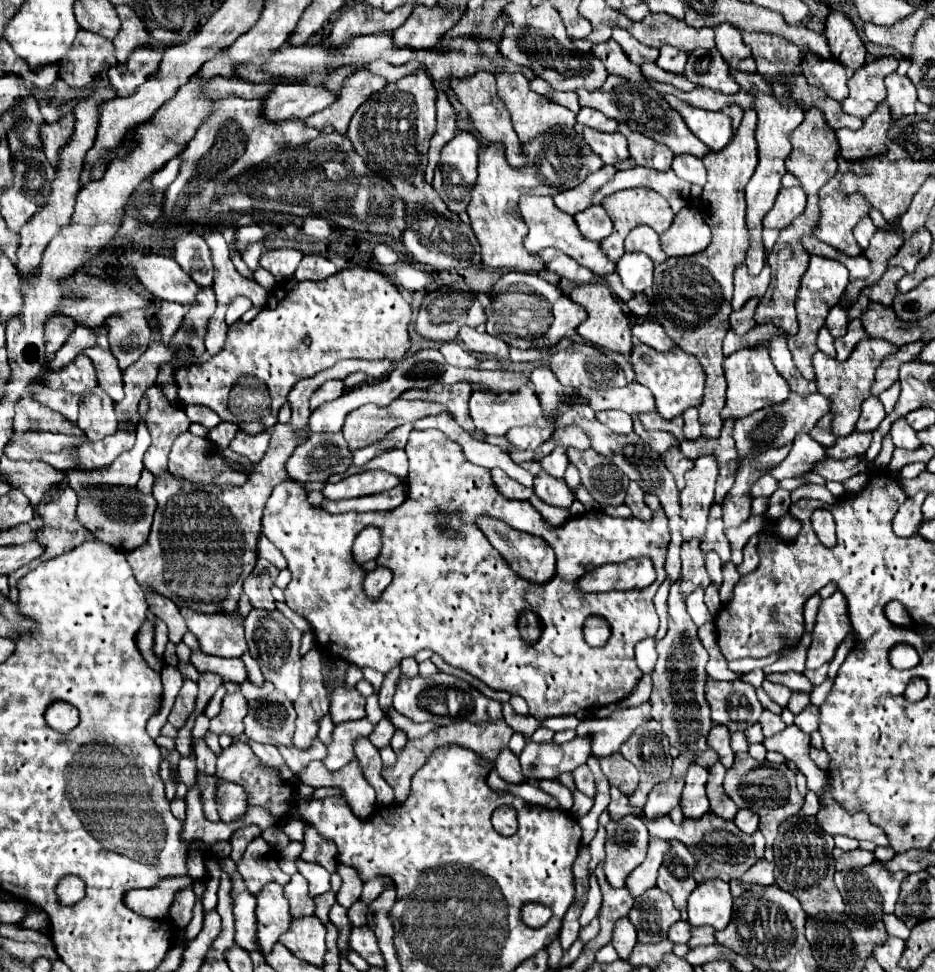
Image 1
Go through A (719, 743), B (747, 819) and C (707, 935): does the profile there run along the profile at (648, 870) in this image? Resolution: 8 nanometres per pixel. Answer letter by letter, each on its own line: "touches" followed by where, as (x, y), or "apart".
A: apart
B: apart
C: apart

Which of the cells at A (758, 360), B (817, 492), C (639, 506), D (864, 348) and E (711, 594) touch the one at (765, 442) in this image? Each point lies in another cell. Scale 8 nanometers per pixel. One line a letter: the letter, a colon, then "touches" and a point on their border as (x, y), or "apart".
A: touches (765, 407)
B: apart
C: apart
D: touches (827, 399)
E: apart

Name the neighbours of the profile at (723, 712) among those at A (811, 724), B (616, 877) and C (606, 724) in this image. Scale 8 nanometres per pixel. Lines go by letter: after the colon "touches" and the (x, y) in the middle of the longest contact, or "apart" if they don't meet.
A: apart
B: apart
C: apart

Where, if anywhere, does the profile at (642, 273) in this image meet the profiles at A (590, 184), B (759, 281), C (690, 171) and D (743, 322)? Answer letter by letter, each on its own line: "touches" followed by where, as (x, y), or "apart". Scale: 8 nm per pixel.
A: apart
B: apart
C: apart
D: apart

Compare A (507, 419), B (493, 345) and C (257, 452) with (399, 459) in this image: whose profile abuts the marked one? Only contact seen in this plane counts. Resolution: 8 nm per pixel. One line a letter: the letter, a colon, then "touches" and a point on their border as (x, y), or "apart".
A: apart
B: apart
C: apart

